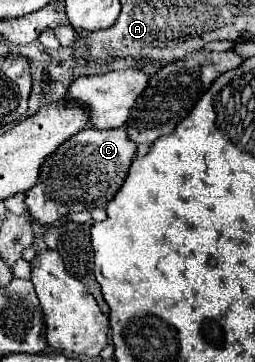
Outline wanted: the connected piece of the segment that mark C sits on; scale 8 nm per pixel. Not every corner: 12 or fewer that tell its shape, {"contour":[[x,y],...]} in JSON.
{"contour":[[81,130],[25,194],[35,222],[105,208],[137,144]]}

